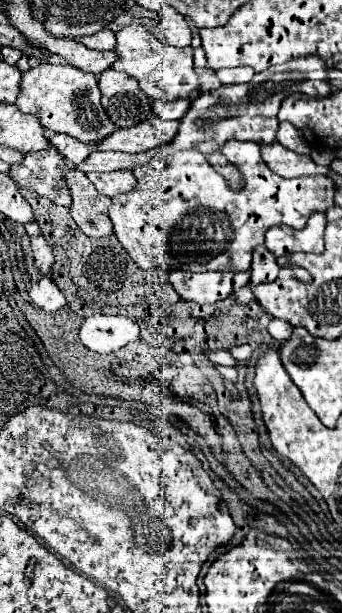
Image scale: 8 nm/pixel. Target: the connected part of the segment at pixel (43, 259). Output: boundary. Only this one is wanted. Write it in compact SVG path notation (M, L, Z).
M43 236L31 238L31 248L33 248L33 258L35 258L35 266L43 276L51 274L51 266L55 262L55 256L51 252L51 246L45 242Z

